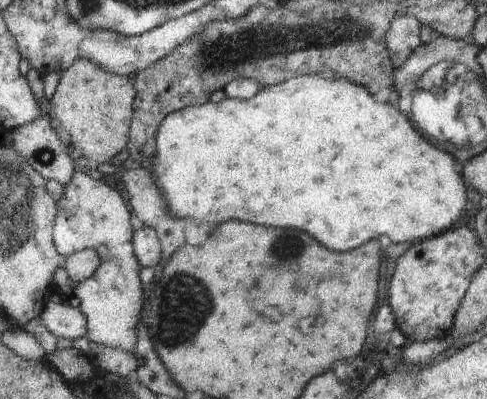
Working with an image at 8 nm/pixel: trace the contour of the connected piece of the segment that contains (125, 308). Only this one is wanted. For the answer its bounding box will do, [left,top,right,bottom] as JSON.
[53,169,144,353]

